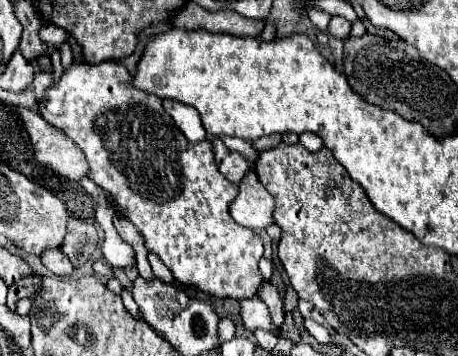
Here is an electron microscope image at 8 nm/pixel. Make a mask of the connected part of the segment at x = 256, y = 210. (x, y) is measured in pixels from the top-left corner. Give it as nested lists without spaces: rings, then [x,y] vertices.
[[[251,171],[247,177],[243,177],[239,195],[231,203],[231,217],[243,227],[259,231],[273,225],[273,209],[275,201],[271,193],[261,185],[257,173]]]

